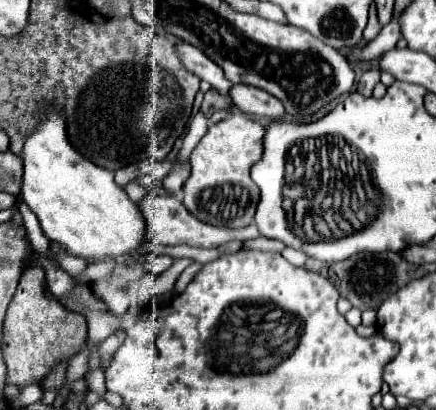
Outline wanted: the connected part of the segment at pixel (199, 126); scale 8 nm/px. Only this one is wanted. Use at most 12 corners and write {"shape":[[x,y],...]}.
{"shape":[[199,111],[190,121],[178,158],[188,161],[208,129]]}

